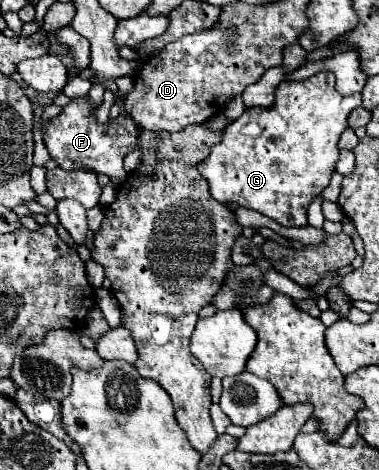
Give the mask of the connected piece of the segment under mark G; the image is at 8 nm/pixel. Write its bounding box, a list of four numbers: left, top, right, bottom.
[198,72,362,226]

